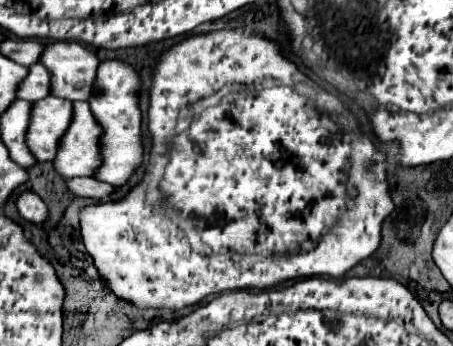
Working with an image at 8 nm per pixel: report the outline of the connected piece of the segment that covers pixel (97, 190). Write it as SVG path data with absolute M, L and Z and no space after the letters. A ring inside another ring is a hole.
M70 178L66 182L68 182L68 188L78 196L94 198L94 200L106 200L106 202L110 202L110 196L116 190L112 184L100 182L96 178Z

